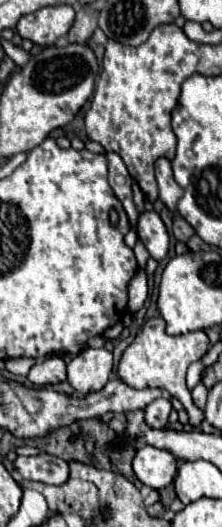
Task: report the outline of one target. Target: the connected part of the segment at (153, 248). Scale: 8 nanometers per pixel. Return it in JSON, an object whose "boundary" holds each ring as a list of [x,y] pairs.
{"boundary":[[[146,211],[140,215],[136,233],[142,239],[142,243],[146,245],[150,257],[154,257],[156,261],[162,261],[166,257],[170,237],[168,237],[168,231],[156,211]]]}

